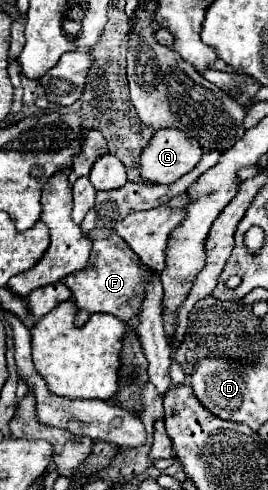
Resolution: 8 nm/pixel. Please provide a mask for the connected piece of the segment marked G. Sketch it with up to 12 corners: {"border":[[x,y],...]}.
{"border":[[159,130],[141,152],[141,178],[171,184],[203,148],[185,132]]}

